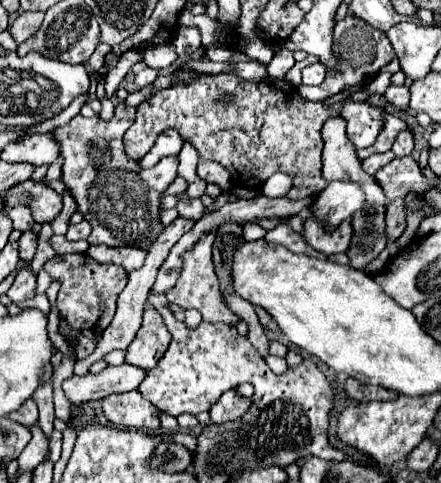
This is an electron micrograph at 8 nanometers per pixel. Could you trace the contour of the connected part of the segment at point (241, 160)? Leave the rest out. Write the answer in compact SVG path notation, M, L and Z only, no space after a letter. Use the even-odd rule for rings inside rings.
M219 72L209 76L199 76L191 80L189 84L177 84L173 88L157 92L151 100L139 104L137 116L133 126L125 132L125 152L131 160L139 162L155 144L157 136L169 128L177 130L183 140L195 146L201 160L215 160L219 162L227 172L237 174L231 176L235 184L247 186L247 188L259 188L267 182L269 176L275 172L285 172L289 176L321 176L322 126L327 118L339 116L347 122L347 136L355 144L355 148L367 148L375 142L377 134L381 132L381 116L383 110L377 106L371 106L369 102L353 102L353 100L341 100L331 106L325 106L323 102L311 102L303 100L285 78L265 78L261 82L247 82L239 78L235 72Z

